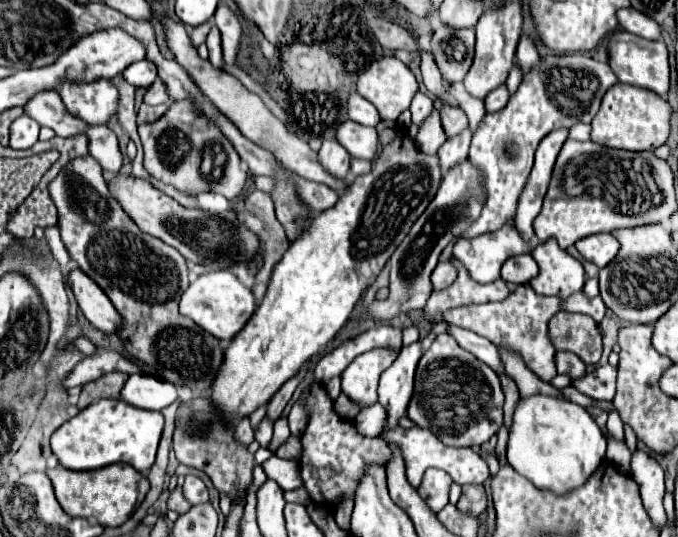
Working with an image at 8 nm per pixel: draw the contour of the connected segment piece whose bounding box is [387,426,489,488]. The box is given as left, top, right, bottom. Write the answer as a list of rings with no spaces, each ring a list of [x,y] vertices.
[[[419,426],[411,428],[411,430],[397,428],[397,430],[390,430],[388,434],[390,435],[390,437],[387,437],[388,444],[401,446],[401,452],[405,456],[405,466],[407,466],[407,480],[413,488],[417,488],[421,484],[421,476],[423,476],[425,468],[441,468],[441,470],[449,472],[453,482],[457,482],[459,486],[483,484],[489,478],[489,468],[487,468],[485,460],[471,448],[445,446],[435,434],[431,434],[429,430],[423,430]]]

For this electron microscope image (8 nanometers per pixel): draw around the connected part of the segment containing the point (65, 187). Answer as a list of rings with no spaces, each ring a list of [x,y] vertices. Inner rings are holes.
[[[91,156],[75,158],[73,162],[69,162],[59,172],[59,176],[49,184],[49,194],[59,210],[61,240],[71,260],[75,260],[77,268],[83,270],[89,278],[93,278],[103,288],[103,292],[109,296],[113,306],[119,310],[119,314],[127,322],[127,328],[119,334],[125,340],[127,350],[135,358],[141,358],[143,364],[157,368],[157,374],[175,386],[209,390],[223,362],[223,350],[219,348],[219,340],[215,336],[211,336],[201,326],[197,326],[191,318],[185,318],[179,312],[177,302],[189,286],[185,258],[175,248],[161,242],[159,238],[149,236],[139,230],[139,226],[129,218],[129,214],[121,210],[121,204],[109,194],[107,184],[101,174],[101,166]]]

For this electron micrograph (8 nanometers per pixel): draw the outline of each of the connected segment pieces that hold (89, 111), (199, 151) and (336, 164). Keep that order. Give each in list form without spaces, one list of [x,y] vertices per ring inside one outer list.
[[[109,78],[93,82],[63,80],[55,90],[67,112],[89,126],[107,126],[119,106],[119,90]]]
[[[173,102],[163,118],[153,124],[139,126],[139,136],[145,150],[143,166],[153,178],[171,184],[189,196],[219,192],[227,200],[235,200],[241,194],[247,174],[241,170],[241,160],[235,148],[213,124],[193,110],[191,102]]]
[[[333,138],[323,140],[323,146],[319,150],[319,162],[325,166],[325,170],[329,170],[333,176],[337,178],[345,178],[349,172],[349,164],[351,164],[351,156],[349,152]]]

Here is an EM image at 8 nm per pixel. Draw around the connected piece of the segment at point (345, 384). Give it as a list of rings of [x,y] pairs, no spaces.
[[[373,348],[357,356],[341,374],[343,394],[359,408],[369,408],[377,404],[379,376],[395,362],[399,350]]]

